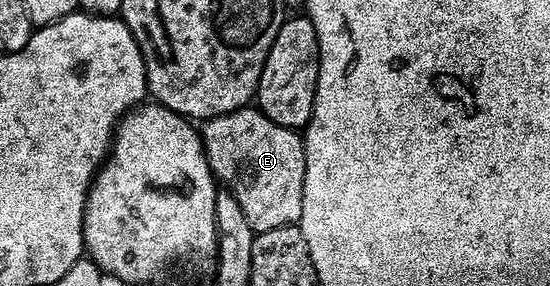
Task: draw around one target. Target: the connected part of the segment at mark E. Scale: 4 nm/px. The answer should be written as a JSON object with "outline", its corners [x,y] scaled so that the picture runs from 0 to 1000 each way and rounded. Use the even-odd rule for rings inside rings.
{"outline":[[[444,374],[375,420],[369,490],[373,552],[389,622],[433,703],[462,818],[545,776],[555,500],[542,455],[485,416],[465,374]]]}

